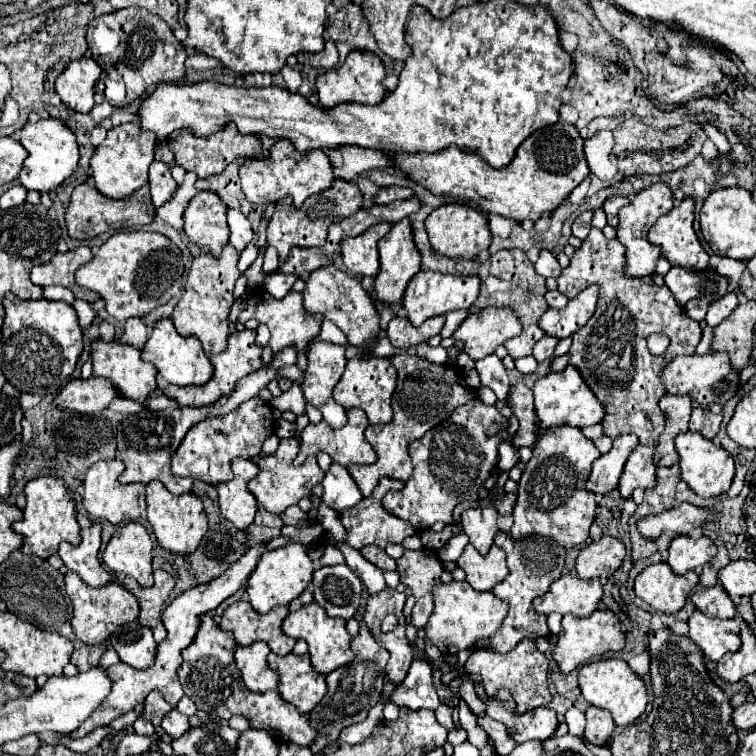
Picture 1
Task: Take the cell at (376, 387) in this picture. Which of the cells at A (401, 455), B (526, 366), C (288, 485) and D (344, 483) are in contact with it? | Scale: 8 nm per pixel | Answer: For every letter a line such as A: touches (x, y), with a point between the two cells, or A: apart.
A: touches (391, 396)
B: apart
C: apart
D: apart

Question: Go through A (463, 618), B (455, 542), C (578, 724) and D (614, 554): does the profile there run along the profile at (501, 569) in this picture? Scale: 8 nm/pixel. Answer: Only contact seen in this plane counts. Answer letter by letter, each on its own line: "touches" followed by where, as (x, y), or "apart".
A: touches (474, 588)
B: touches (462, 552)
C: apart
D: apart

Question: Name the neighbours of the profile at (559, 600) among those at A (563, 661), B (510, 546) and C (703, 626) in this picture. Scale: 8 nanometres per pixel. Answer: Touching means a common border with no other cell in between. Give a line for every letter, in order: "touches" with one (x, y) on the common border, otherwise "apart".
A: touches (580, 616)
B: touches (543, 594)
C: apart

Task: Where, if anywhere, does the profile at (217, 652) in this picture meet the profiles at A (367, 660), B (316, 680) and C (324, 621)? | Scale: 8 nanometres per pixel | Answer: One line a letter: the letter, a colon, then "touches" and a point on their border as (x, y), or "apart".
A: touches (314, 728)
B: touches (291, 703)
C: apart

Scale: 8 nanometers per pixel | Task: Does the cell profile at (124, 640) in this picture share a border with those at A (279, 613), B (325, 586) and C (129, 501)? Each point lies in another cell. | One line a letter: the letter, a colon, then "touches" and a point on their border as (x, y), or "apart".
A: apart
B: apart
C: apart

